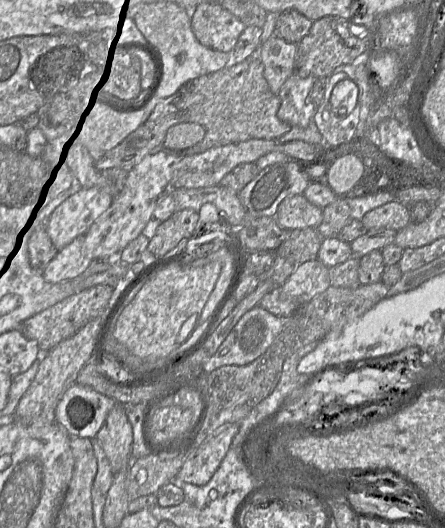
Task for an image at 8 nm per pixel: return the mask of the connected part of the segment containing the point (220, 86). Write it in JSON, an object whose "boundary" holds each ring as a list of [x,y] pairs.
{"boundary":[[[255,55],[251,56],[250,58],[246,59],[242,62],[239,62],[239,63],[232,62],[229,66],[227,66],[219,71],[216,71],[216,72],[213,72],[213,73],[210,73],[207,75],[203,75],[203,76],[200,76],[194,80],[190,80],[190,81],[186,82],[185,84],[183,84],[180,87],[180,89],[176,93],[174,93],[173,95],[171,95],[171,96],[167,97],[166,99],[164,99],[163,101],[161,101],[154,108],[153,112],[151,113],[149,118],[145,121],[145,123],[143,123],[137,130],[135,130],[133,133],[131,133],[118,147],[113,149],[111,152],[109,152],[107,155],[105,155],[102,158],[102,172],[103,172],[103,170],[111,170],[111,169],[120,169],[120,170],[125,170],[125,171],[131,170],[133,167],[138,165],[146,155],[150,154],[151,152],[157,152],[159,150],[162,150],[167,133],[169,132],[169,130],[171,128],[173,128],[177,125],[184,125],[184,130],[187,129],[187,133],[188,133],[188,136],[183,138],[183,140],[185,140],[185,141],[188,140],[187,149],[184,149],[184,150],[178,152],[178,156],[181,156],[181,157],[191,156],[194,154],[202,153],[202,152],[204,152],[208,149],[214,148],[214,147],[225,146],[225,145],[229,145],[229,144],[233,144],[233,143],[239,143],[239,142],[247,141],[250,139],[277,140],[282,135],[289,132],[292,128],[292,126],[290,124],[288,124],[278,118],[278,111],[280,109],[280,106],[281,106],[281,100],[277,94],[274,94],[271,91],[271,89],[268,85],[268,82],[266,81],[266,79],[264,77],[263,64],[257,56],[255,56]]]}

